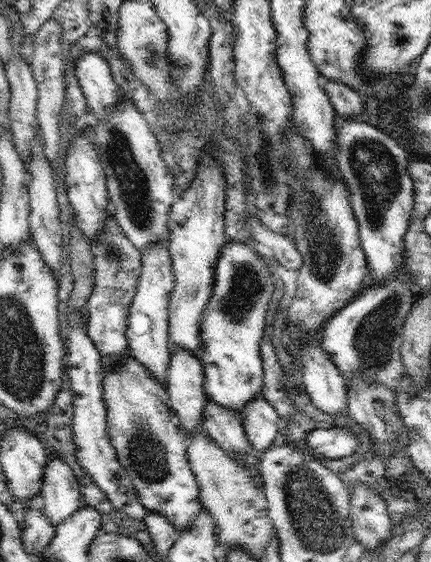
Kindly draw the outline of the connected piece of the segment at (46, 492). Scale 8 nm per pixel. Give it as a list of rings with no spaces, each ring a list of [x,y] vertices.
[[[49,454],[40,492],[44,514],[55,527],[70,518],[82,505],[80,484],[72,468],[56,454]]]

